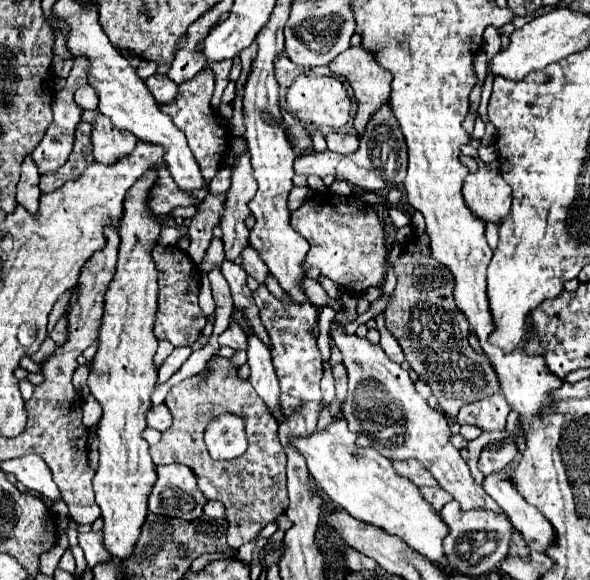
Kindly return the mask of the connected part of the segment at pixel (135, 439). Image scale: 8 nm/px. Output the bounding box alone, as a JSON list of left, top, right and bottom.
[87,171,161,561]

